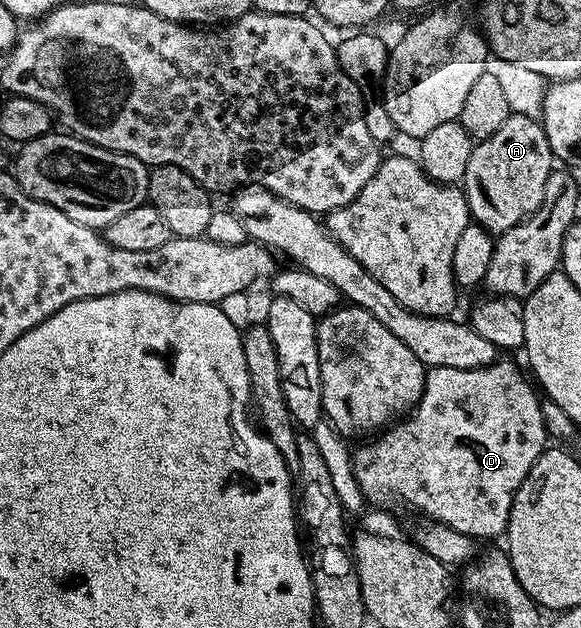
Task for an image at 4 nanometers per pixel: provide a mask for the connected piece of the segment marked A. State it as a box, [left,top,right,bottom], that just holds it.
[464,113,556,235]

